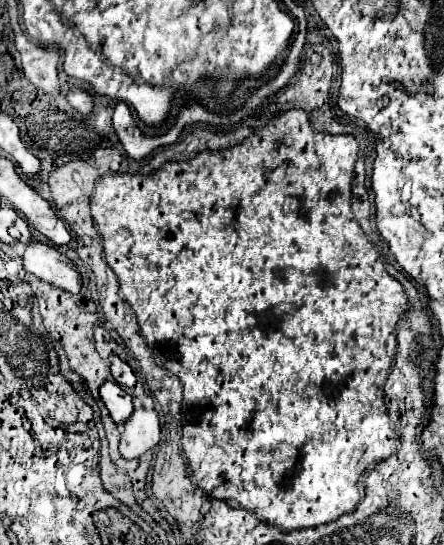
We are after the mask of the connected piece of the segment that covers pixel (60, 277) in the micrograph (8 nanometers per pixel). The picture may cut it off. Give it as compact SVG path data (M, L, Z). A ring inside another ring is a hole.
M31 242L23 254L23 266L27 272L35 274L37 278L69 292L81 292L81 278L79 272L51 246L43 242Z

